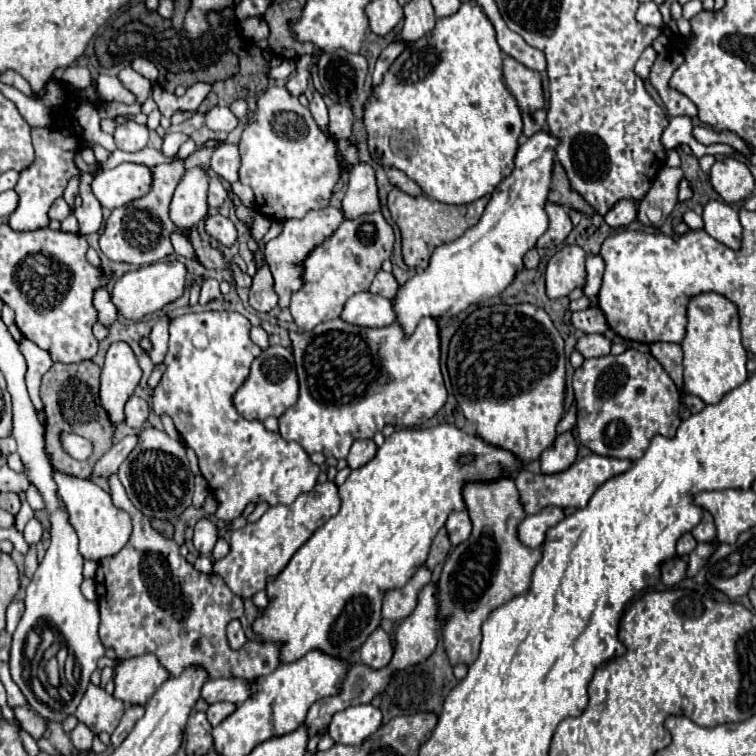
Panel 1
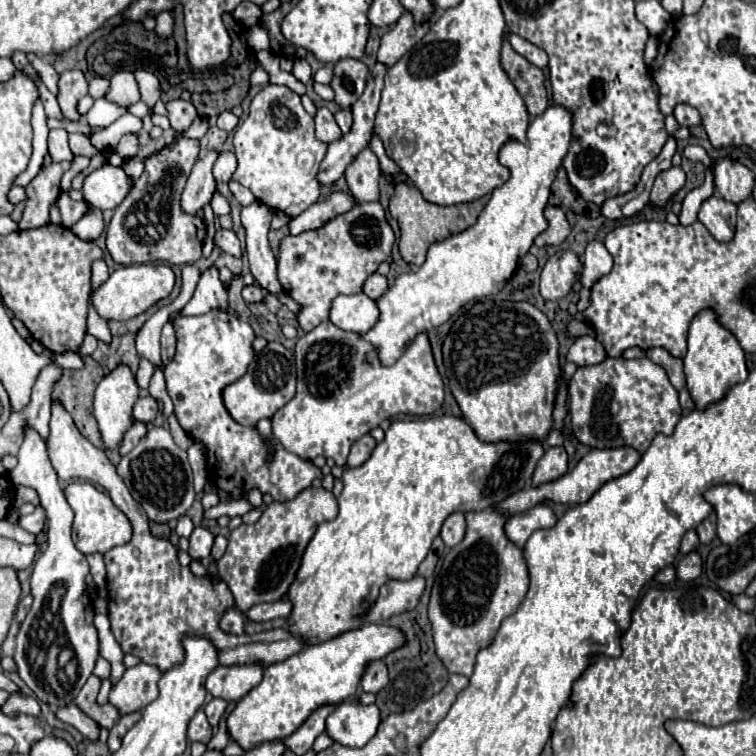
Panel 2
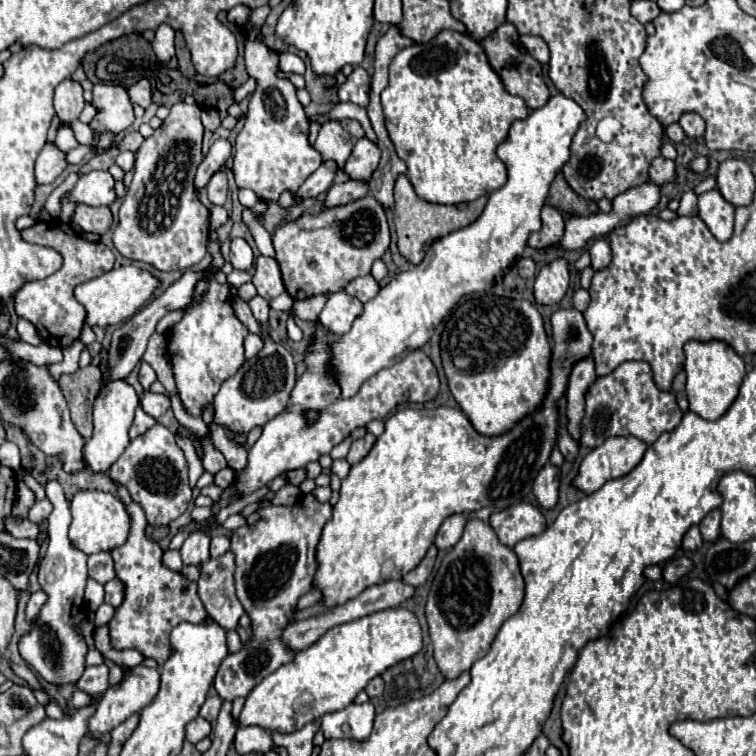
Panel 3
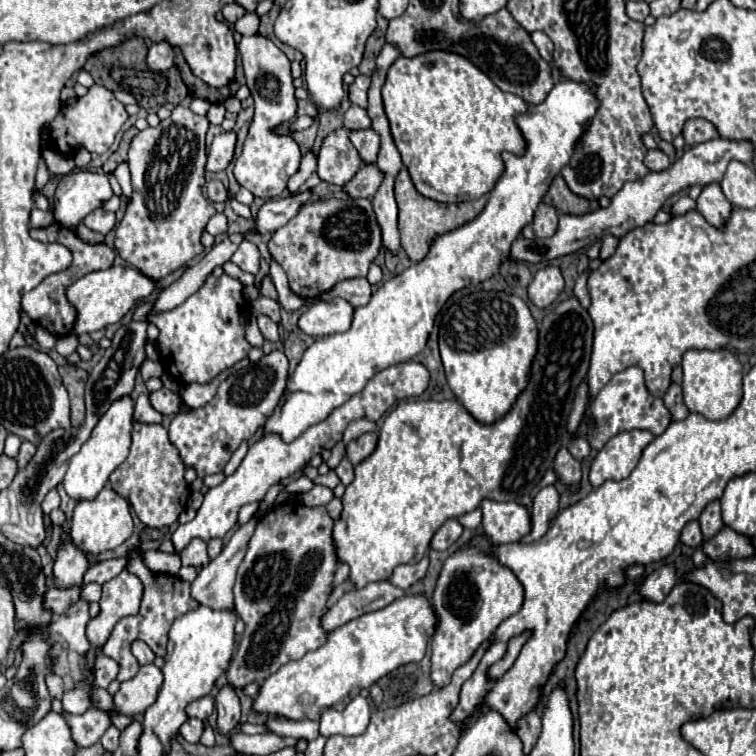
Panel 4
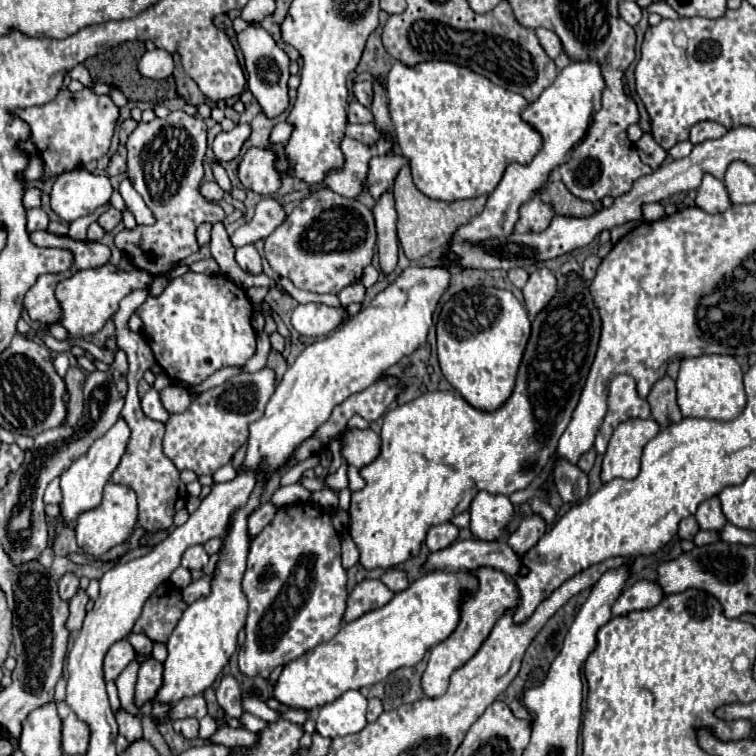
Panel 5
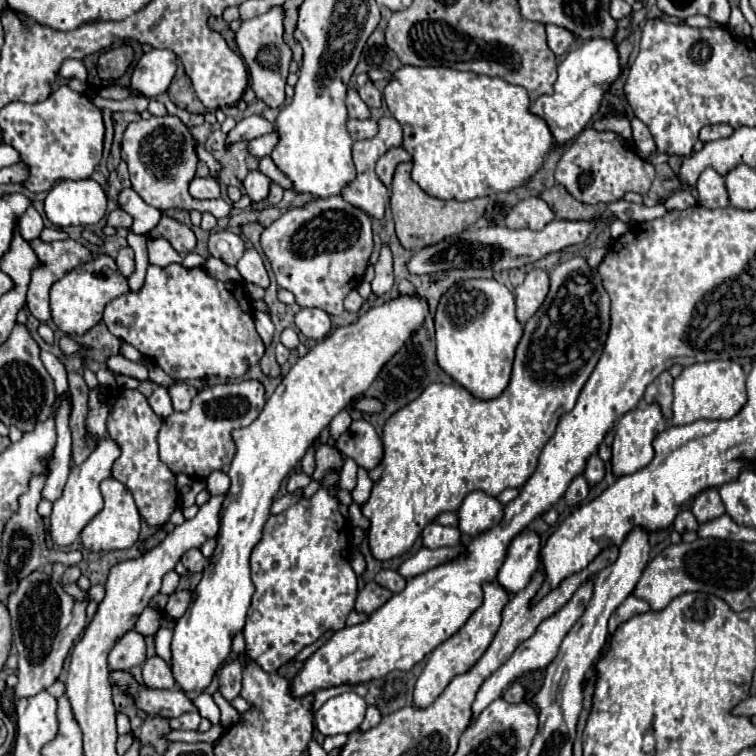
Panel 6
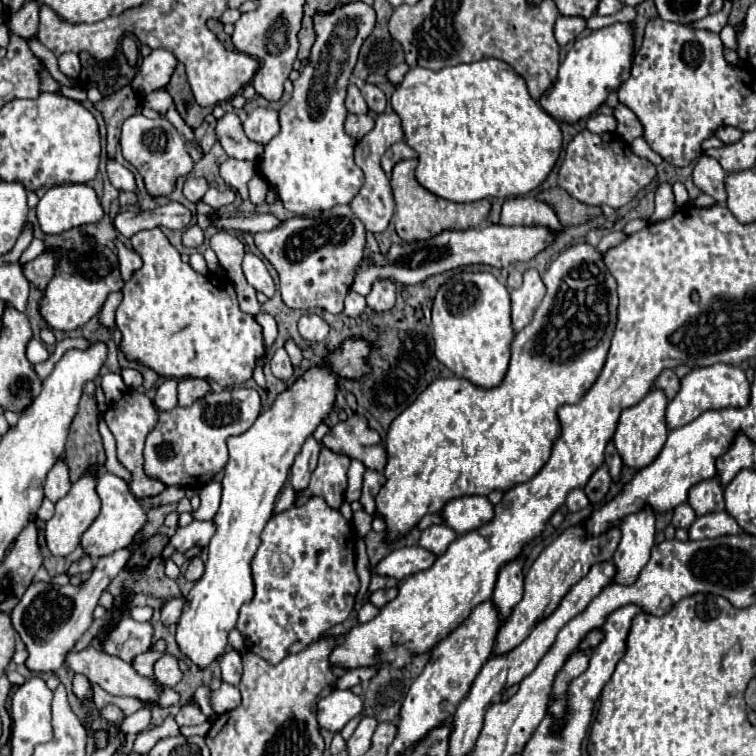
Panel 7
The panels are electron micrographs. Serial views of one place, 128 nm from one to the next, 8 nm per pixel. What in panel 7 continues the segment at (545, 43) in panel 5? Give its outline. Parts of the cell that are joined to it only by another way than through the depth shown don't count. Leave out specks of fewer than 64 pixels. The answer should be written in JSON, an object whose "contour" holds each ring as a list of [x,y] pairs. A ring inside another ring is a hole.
{"contour":[[[560,16],[556,22],[556,28],[554,28],[554,34],[556,34],[558,44],[564,46],[564,44],[576,40],[584,28],[586,28],[586,18],[582,18],[582,16]]]}

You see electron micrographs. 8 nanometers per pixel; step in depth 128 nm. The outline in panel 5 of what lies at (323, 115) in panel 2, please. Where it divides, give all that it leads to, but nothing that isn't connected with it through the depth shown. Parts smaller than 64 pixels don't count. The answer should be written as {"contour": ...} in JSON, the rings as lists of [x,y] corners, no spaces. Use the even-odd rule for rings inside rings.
{"contour":[[[344,138],[342,152],[346,156],[344,172],[330,172],[326,186],[330,186],[336,194],[346,198],[358,198],[364,192],[364,182],[368,176],[368,162],[372,156],[386,154],[394,148],[392,140],[380,138],[376,144],[366,146],[358,140]]]}

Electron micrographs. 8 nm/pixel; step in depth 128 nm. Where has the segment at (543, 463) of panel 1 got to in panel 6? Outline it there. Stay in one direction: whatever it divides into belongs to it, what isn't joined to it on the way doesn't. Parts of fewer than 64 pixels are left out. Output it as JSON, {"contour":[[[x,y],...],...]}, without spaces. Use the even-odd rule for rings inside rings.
{"contour":[[[524,530],[512,540],[508,556],[496,576],[496,582],[508,594],[516,594],[528,586],[528,580],[532,578],[538,566],[540,566],[540,538],[536,532]]]}

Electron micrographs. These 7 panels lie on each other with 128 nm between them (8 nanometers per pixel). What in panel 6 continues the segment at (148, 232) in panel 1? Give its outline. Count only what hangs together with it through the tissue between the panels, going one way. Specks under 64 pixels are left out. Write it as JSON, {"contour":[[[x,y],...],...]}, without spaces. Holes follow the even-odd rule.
{"contour":[[[150,116],[148,120],[128,124],[122,138],[122,152],[128,162],[132,188],[146,204],[152,204],[158,210],[200,210],[210,212],[216,218],[224,218],[233,208],[245,209],[251,204],[251,199],[247,195],[231,205],[224,200],[194,200],[188,194],[188,184],[196,174],[198,156],[194,150],[194,138],[190,130],[176,116]],[[162,218],[160,224],[150,232],[152,236],[164,236],[176,252],[180,254],[188,254],[196,248],[196,238],[194,238],[194,232],[184,226],[184,224],[178,224],[176,220],[172,218]]]}

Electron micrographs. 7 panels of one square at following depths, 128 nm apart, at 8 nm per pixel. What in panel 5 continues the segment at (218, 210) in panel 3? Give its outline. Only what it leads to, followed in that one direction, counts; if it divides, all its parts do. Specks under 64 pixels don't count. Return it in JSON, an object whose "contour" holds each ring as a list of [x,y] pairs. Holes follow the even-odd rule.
{"contour":[[[222,222],[214,224],[212,228],[212,238],[210,238],[210,252],[212,258],[218,262],[220,272],[230,278],[234,284],[238,284],[240,288],[253,287],[271,287],[275,285],[275,281],[264,273],[259,275],[246,274],[234,260],[234,252],[236,248],[230,242],[230,236],[224,228]]]}

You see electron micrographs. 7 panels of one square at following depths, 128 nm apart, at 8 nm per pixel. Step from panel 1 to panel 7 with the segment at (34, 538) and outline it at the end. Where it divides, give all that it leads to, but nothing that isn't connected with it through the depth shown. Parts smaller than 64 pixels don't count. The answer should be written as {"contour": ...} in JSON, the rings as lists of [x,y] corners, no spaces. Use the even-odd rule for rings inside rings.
{"contour":[[[32,338],[32,340],[28,342],[28,346],[26,346],[26,358],[28,358],[32,364],[40,364],[40,362],[48,360],[48,352],[46,352],[46,348],[44,348],[42,342],[38,342],[38,340]],[[60,460],[60,464],[56,464],[56,468],[52,468],[52,472],[48,472],[46,478],[46,498],[52,502],[58,502],[60,498],[64,498],[70,490],[70,478],[68,478],[68,468],[64,464],[64,460]]]}

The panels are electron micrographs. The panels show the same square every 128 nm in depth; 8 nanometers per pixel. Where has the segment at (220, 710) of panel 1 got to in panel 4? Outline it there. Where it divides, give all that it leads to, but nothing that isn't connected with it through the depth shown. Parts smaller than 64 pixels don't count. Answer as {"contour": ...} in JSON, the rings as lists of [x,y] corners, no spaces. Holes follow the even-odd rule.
{"contour":[[[212,696],[198,698],[198,700],[194,700],[194,702],[190,702],[190,704],[186,706],[186,714],[188,714],[190,718],[198,718],[198,720],[208,718],[208,716],[212,714],[212,710],[214,710],[214,698],[212,698]]]}

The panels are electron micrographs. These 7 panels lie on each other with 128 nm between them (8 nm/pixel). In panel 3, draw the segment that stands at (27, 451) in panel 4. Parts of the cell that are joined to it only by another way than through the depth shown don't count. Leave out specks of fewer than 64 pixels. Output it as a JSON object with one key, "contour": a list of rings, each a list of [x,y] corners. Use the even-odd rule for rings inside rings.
{"contour":[[[20,466],[20,472],[24,474],[24,482],[26,482],[34,492],[36,492],[36,500],[42,500],[42,498],[46,496],[46,492],[44,492],[42,484],[40,484],[40,482],[38,482],[38,480],[36,480],[28,470],[26,470],[26,466]]]}

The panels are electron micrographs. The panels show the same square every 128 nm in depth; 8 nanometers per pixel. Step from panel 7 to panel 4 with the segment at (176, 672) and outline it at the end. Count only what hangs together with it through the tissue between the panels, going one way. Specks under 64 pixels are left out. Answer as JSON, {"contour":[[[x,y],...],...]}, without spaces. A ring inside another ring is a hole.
{"contour":[[[154,664],[140,666],[138,674],[124,682],[114,696],[116,710],[122,714],[130,714],[134,718],[142,718],[142,712],[156,700],[156,692],[162,684],[162,672]]]}

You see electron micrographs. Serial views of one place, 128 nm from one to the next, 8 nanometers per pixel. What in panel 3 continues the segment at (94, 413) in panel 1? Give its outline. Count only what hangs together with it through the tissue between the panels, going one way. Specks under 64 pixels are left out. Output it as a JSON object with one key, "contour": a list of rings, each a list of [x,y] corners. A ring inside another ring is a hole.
{"contour":[[[90,364],[78,368],[74,374],[62,374],[58,384],[66,396],[66,402],[72,412],[72,422],[82,438],[92,436],[92,404],[98,396],[102,372],[98,366]]]}

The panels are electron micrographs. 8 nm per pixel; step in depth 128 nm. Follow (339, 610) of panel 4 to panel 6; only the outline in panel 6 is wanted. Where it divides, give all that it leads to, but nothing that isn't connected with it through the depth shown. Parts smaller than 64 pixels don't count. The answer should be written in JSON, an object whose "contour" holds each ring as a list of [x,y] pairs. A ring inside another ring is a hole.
{"contour":[[[368,582],[368,584],[364,586],[364,590],[360,590],[360,594],[358,594],[356,610],[358,610],[358,612],[372,614],[372,612],[374,612],[376,608],[380,608],[390,596],[392,596],[390,590],[378,586],[376,582]]]}

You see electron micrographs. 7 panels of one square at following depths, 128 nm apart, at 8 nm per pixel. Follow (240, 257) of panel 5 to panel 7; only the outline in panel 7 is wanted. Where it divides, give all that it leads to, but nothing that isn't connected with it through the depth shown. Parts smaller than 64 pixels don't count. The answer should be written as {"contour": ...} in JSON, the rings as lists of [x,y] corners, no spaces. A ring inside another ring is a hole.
{"contour":[[[248,252],[248,254],[244,256],[242,268],[244,268],[246,280],[248,280],[250,286],[254,286],[258,292],[266,294],[268,298],[274,296],[274,292],[276,292],[276,288],[274,288],[274,280],[272,280],[272,276],[268,274],[264,262],[262,262],[258,256],[254,256],[252,252]]]}

